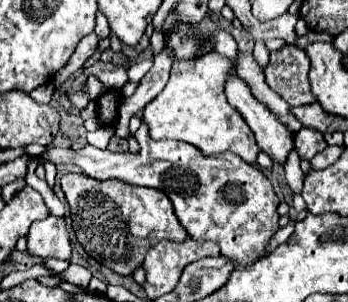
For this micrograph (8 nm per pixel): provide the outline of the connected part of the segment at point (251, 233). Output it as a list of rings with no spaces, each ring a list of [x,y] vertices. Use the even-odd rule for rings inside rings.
[[[145,123],[135,133],[135,139],[141,145],[137,155],[111,153],[107,149],[85,145],[77,151],[49,147],[37,159],[39,163],[51,161],[55,165],[77,165],[83,169],[83,173],[95,179],[119,179],[131,185],[161,189],[165,195],[169,195],[175,207],[175,215],[179,217],[179,223],[185,227],[189,237],[215,241],[221,247],[221,255],[227,255],[227,259],[235,261],[237,269],[249,267],[265,255],[265,247],[271,235],[279,229],[279,197],[275,195],[269,179],[259,169],[247,165],[233,153],[207,157],[193,145],[181,141],[153,141],[147,135]]]

